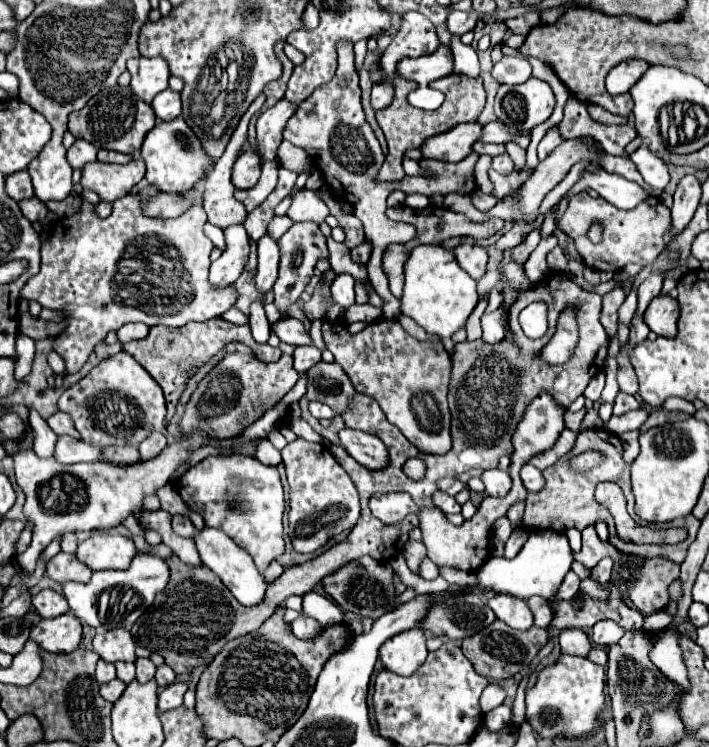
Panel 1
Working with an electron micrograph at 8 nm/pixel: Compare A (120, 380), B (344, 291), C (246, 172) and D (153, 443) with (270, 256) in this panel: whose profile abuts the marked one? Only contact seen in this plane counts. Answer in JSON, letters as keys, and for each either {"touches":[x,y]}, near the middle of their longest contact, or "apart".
{"A":"apart","B":"apart","C":"apart","D":"apart"}

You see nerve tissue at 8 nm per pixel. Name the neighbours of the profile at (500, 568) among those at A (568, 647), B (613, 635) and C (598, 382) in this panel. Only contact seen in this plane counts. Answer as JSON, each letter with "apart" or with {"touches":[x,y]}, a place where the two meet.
{"A":"apart","B":"apart","C":"apart"}

